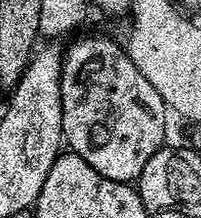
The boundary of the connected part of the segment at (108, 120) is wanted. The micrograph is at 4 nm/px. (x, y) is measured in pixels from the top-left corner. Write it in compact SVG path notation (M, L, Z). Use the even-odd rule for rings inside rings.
M96 34L93 38L80 38L63 55L64 63L60 69L60 91L62 92L62 132L67 149L82 156L94 172L110 180L135 183L146 160L154 156L165 145L164 129L168 126L170 111L162 96L154 92L154 84L134 68L134 60L125 52L123 45L112 38Z

